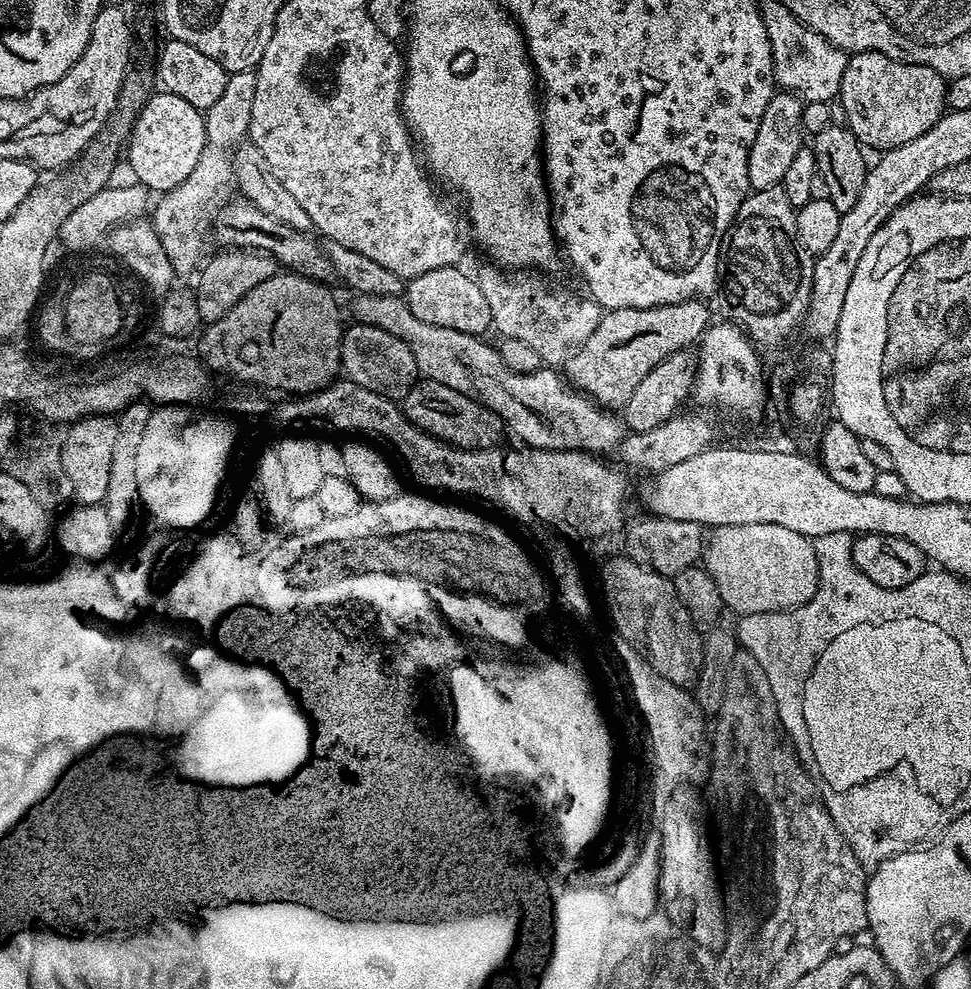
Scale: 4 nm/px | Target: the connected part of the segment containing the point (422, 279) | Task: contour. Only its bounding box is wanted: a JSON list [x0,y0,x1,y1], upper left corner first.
[406,264,493,336]

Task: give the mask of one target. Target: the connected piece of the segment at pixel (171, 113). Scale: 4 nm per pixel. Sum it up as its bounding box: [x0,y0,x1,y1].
[126,91,206,194]

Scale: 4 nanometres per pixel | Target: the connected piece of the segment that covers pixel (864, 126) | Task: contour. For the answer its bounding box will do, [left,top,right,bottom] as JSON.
[838,52,948,150]

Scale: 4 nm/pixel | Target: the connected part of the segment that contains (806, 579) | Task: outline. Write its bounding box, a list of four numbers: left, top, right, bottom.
[702,522,820,616]

